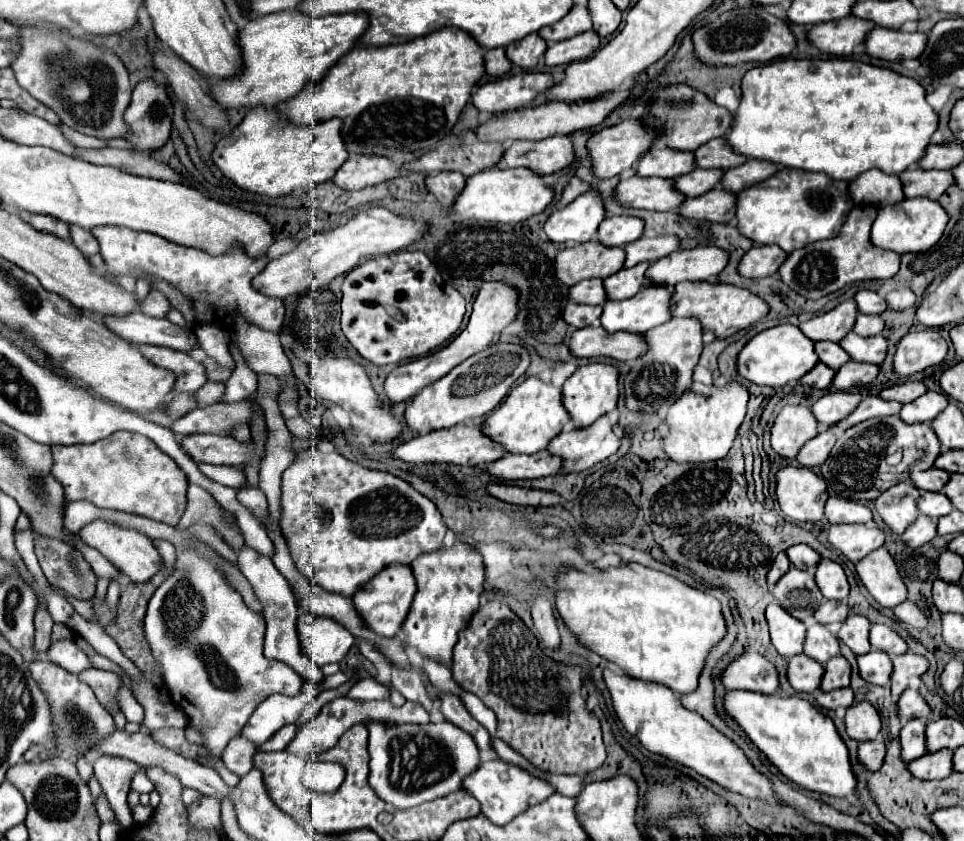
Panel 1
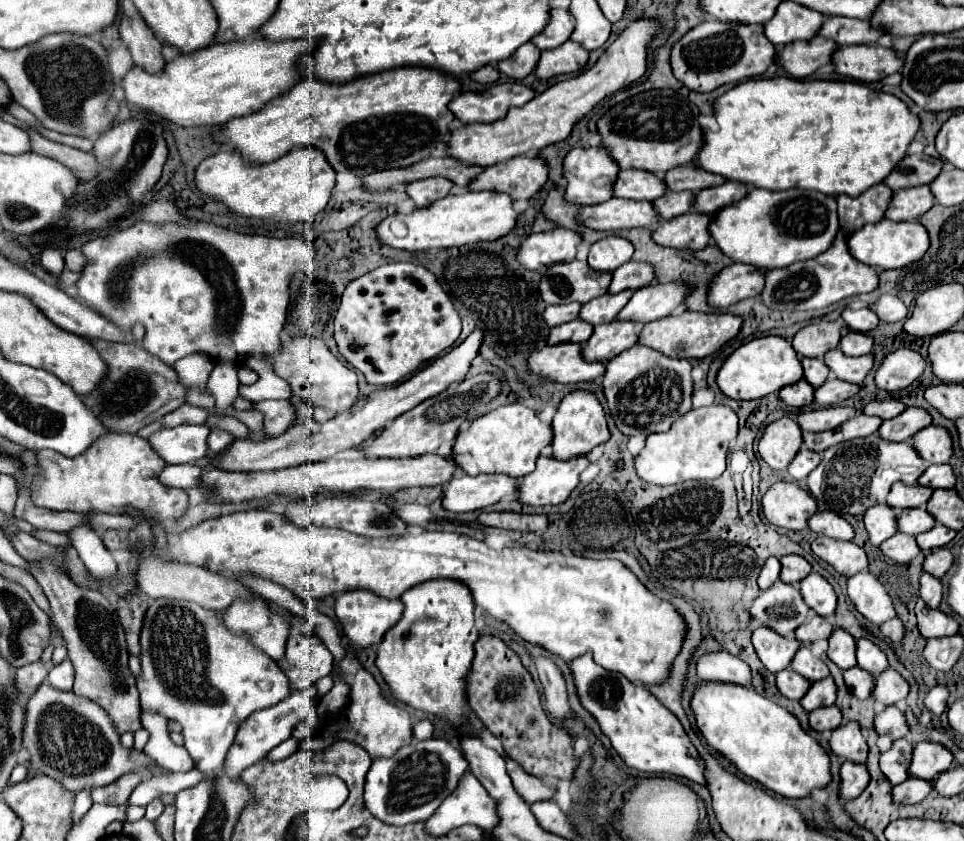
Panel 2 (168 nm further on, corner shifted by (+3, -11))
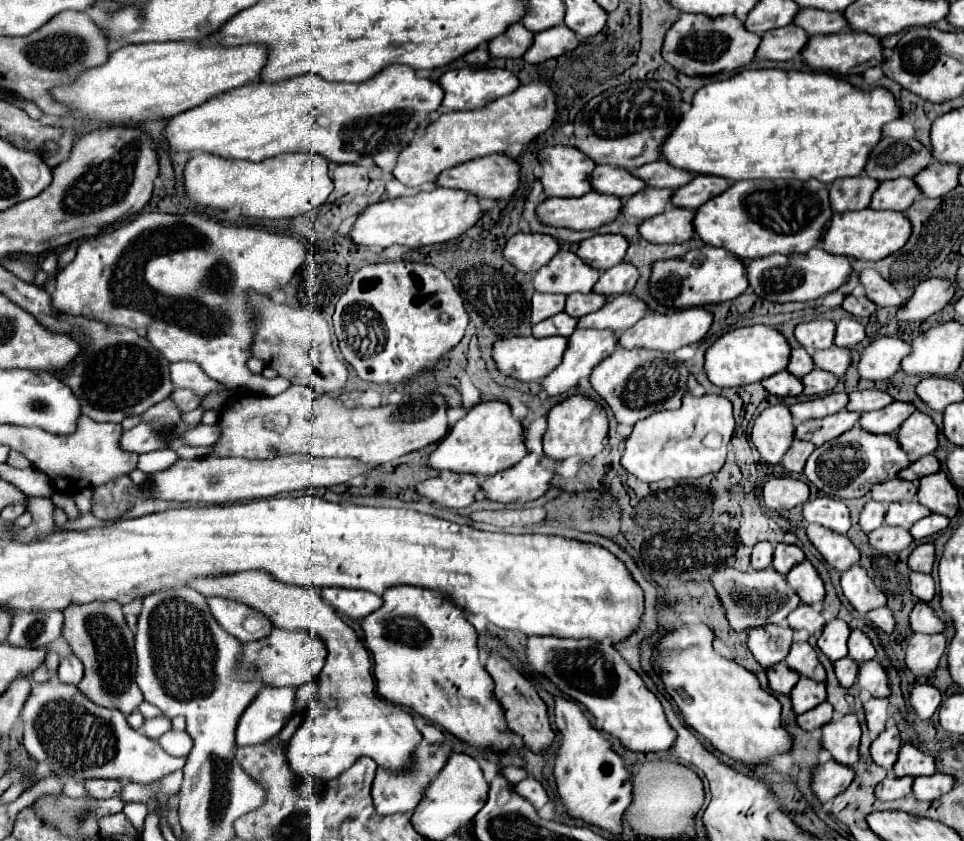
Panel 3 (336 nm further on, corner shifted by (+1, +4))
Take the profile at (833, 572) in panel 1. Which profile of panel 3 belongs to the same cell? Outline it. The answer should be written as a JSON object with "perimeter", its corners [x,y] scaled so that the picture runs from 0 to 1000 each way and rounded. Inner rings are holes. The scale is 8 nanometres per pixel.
{"perimeter":[[[833,667],[827,674],[823,674],[816,681],[818,696],[829,705],[829,710],[839,717],[839,719],[852,719],[856,712],[856,693],[850,686],[848,677],[839,669]]]}

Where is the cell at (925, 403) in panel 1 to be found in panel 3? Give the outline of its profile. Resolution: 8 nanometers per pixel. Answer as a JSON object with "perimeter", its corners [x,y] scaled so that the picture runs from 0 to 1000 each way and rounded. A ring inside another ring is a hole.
{"perimeter":[[[926,477],[918,486],[912,489],[901,489],[893,491],[893,508],[906,515],[926,515],[937,505],[939,496],[949,491],[951,484],[947,479],[937,479],[937,477]]]}

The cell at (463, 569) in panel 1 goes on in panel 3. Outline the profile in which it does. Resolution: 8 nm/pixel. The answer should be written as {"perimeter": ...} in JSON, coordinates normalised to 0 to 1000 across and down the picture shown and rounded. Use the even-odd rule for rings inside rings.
{"perimeter":[[[412,696],[408,700],[401,700],[397,715],[397,722],[377,736],[374,743],[379,750],[379,767],[389,784],[391,824],[410,838],[424,841],[426,845],[435,848],[447,860],[453,860],[487,886],[516,893],[526,891],[532,879],[524,872],[526,862],[520,853],[520,841],[511,829],[511,807],[505,800],[503,791],[497,786],[497,755],[493,746],[484,738],[480,724],[455,703],[428,696]]]}

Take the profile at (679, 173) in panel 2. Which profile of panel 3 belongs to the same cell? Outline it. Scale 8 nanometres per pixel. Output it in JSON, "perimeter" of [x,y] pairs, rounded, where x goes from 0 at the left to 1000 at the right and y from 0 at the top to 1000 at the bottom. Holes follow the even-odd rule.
{"perimeter":[[[684,189],[673,196],[667,196],[665,201],[659,201],[657,208],[665,210],[673,222],[704,225],[704,222],[713,220],[723,206],[715,206],[713,201],[702,201],[698,196],[692,196],[692,191]]]}

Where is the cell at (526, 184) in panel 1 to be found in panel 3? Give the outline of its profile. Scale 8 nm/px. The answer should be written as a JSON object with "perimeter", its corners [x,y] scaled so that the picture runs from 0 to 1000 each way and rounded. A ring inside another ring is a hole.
{"perimeter":[[[451,222],[447,227],[435,227],[426,234],[414,237],[399,237],[379,249],[379,253],[368,263],[364,272],[364,284],[370,291],[381,294],[395,294],[401,296],[406,291],[424,291],[424,294],[439,294],[462,289],[474,284],[493,265],[499,263],[503,249],[497,244],[497,234],[493,229],[480,225],[464,225]]]}

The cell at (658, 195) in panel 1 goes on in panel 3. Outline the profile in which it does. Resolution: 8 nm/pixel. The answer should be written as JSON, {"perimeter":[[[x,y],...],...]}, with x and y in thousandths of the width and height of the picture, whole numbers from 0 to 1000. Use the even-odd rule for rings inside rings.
{"perimeter":[[[609,229],[605,234],[572,234],[557,246],[563,265],[590,272],[619,272],[644,256],[646,239],[628,229]]]}

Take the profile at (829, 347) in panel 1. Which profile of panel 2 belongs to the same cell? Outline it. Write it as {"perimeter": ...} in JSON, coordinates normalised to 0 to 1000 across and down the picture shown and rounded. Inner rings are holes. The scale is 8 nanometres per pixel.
{"perimeter":[[[831,426],[831,435],[833,435],[833,452],[837,452],[845,461],[850,461],[860,447],[860,438],[854,433],[852,426]]]}

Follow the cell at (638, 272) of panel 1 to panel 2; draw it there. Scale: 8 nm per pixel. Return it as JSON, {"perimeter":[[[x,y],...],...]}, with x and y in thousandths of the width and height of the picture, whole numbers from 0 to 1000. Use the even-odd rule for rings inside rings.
{"perimeter":[[[648,345],[644,350],[626,350],[609,361],[605,361],[601,378],[611,383],[613,388],[636,383],[638,376],[642,373],[642,369],[646,366],[646,361],[650,361],[650,354],[655,354],[652,345]]]}

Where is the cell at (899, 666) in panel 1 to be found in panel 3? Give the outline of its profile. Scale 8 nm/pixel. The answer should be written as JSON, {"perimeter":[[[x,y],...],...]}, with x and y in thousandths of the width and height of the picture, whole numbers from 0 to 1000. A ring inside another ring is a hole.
{"perimeter":[[[910,784],[897,786],[895,791],[891,791],[891,803],[889,803],[887,817],[901,822],[906,829],[922,829],[924,826],[920,795]]]}

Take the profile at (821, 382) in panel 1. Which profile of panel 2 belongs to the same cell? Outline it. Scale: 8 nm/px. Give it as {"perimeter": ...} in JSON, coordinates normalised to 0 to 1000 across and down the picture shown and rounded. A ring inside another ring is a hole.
{"perimeter":[[[829,452],[825,457],[818,457],[816,461],[812,461],[806,471],[816,480],[816,483],[823,483],[823,485],[833,485],[833,483],[839,483],[843,478],[843,459],[837,457],[835,452]]]}

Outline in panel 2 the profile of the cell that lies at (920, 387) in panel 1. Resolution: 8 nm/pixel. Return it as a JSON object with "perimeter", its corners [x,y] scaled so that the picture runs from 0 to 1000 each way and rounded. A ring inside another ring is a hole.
{"perimeter":[[[914,476],[914,478],[901,478],[893,490],[899,495],[912,495],[914,499],[922,499],[933,495],[939,488],[939,480],[935,476]]]}

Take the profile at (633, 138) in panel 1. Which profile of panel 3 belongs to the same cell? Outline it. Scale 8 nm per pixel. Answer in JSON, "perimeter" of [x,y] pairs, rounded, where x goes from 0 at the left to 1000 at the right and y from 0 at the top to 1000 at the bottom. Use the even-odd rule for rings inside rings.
{"perimeter":[[[574,172],[559,180],[559,191],[563,196],[561,218],[567,234],[603,234],[615,222],[611,220],[617,191],[611,191],[594,172]]]}

